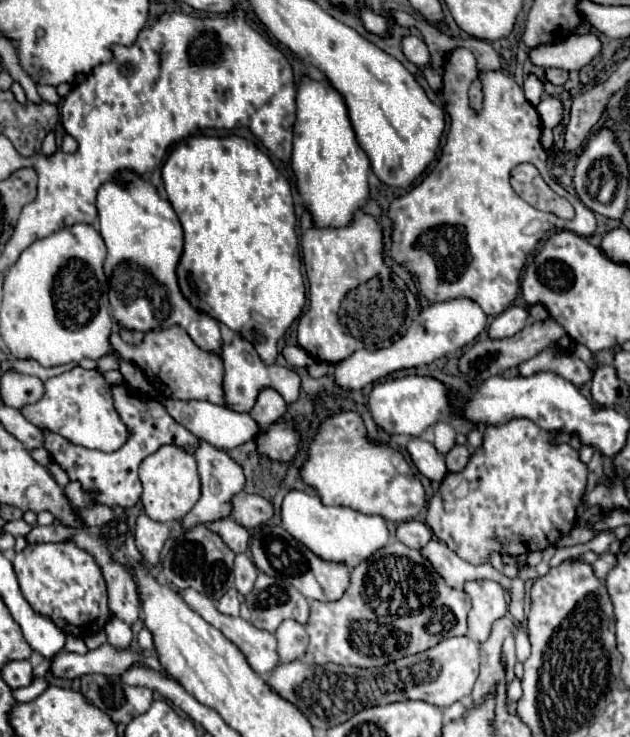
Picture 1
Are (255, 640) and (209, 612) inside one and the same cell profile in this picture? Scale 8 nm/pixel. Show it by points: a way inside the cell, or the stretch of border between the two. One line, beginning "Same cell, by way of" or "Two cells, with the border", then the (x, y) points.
Same cell, by way of (234, 627)

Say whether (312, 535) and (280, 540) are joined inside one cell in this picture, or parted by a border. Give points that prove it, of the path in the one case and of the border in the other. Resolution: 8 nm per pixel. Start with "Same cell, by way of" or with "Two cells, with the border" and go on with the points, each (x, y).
Two cells, with the border (282, 525), (289, 535), (292, 535), (299, 543), (305, 545), (317, 557), (325, 561), (347, 565), (352, 570)

